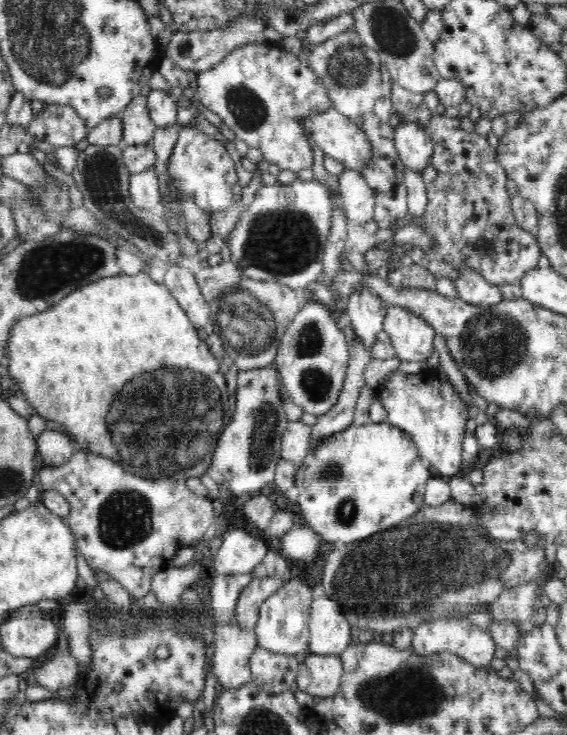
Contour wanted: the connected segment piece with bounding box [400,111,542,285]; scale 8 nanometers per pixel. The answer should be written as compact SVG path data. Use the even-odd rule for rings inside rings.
M442 111L433 115L426 124L426 132L434 143L432 160L428 167L420 172L425 187L427 204L421 216L423 224L420 230L426 231L434 239L434 248L428 252L413 244L402 245L402 254L411 264L423 266L434 277L458 278L460 271L472 269L478 271L488 282L501 285L519 283L526 271L536 268L538 258L542 254L538 241L533 234L520 227L514 218L511 198L506 189L508 175L504 167L498 163L496 150L490 147L488 139L476 133L468 132L460 127L460 118L449 118Z

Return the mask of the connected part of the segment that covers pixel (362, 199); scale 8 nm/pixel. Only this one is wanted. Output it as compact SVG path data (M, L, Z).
M345 169L339 175L338 182L348 222L364 225L373 220L375 215L374 193L361 173Z

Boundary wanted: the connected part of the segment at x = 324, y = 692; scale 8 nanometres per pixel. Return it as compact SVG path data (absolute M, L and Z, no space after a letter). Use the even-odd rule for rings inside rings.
M307 654L305 661L299 665L297 675L298 689L312 696L318 695L323 699L338 692L343 674L343 664L339 656Z

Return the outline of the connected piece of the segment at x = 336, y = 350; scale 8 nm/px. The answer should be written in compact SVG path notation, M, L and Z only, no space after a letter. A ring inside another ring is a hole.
M311 297L279 341L274 362L292 402L317 417L334 408L347 376L350 347L336 318L330 306Z

